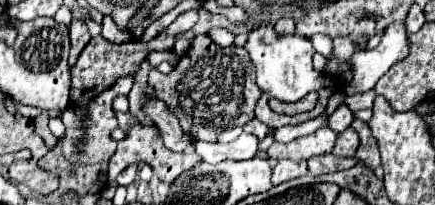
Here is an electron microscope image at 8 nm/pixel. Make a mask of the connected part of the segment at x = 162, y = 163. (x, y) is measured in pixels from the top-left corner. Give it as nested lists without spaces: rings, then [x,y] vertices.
[[[133,122],[131,128],[129,128],[129,132],[127,132],[127,136],[125,136],[125,140],[121,140],[117,144],[115,154],[109,158],[109,172],[107,172],[107,176],[109,176],[109,180],[115,180],[129,164],[147,162],[153,168],[153,172],[159,176],[159,180],[171,184],[175,176],[179,176],[181,172],[192,168],[199,159],[200,157],[195,152],[181,152],[181,154],[177,154],[177,152],[167,150],[163,146],[161,134],[159,134],[159,130],[157,130],[155,124],[139,124],[139,122]]]

